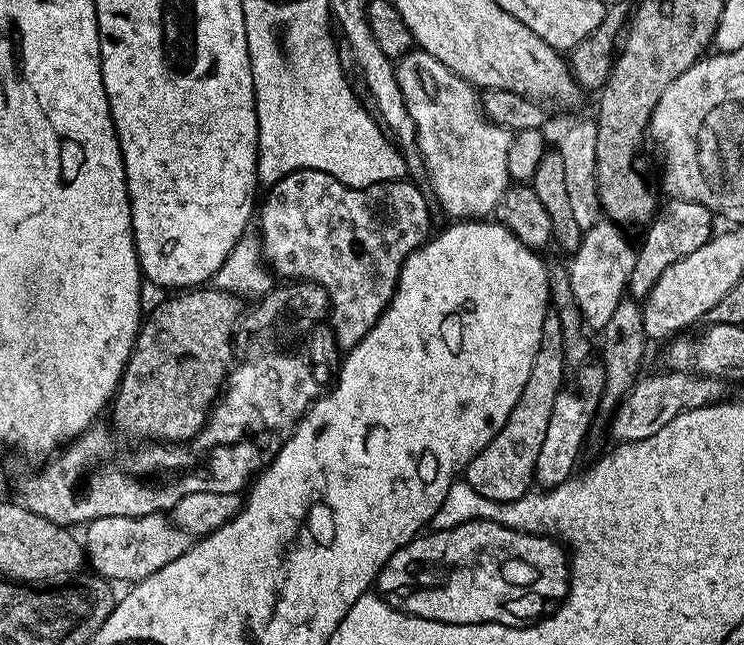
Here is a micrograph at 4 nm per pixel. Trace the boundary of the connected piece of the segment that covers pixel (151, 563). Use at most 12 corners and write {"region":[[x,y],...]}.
{"region":[[159,512],[89,520],[91,571],[142,581],[190,547]]}

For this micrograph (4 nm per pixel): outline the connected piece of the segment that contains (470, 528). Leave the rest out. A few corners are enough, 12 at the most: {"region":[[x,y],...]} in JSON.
{"region":[[420,534],[374,585],[406,616],[518,628],[568,595],[553,537]]}

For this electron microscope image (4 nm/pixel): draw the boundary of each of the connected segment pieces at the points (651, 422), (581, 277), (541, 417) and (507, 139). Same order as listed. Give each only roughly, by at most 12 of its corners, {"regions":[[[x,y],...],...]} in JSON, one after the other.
{"regions":[[[699,372],[641,375],[611,413],[633,444],[678,414],[721,403],[725,381]],[[621,225],[584,229],[567,265],[589,329],[609,327],[637,249]],[[559,315],[510,418],[468,463],[482,498],[513,500],[533,487],[538,450],[566,383]],[[438,58],[395,61],[431,195],[488,218],[513,133]]]}

